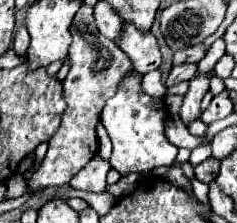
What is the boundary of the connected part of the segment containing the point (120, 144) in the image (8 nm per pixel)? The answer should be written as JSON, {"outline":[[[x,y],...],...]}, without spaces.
{"outline":[[[130,71],[126,79],[118,85],[116,95],[106,103],[102,111],[102,123],[112,139],[112,157],[110,165],[116,169],[122,177],[130,173],[144,173],[152,171],[160,165],[174,165],[178,147],[172,145],[166,137],[166,121],[168,121],[168,109],[162,99],[146,95],[142,91],[142,75],[138,71]]]}

